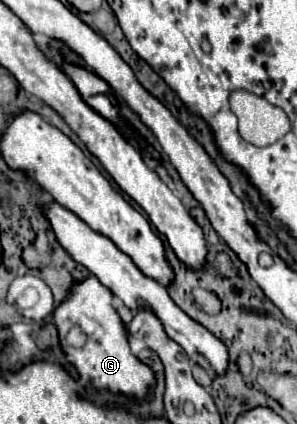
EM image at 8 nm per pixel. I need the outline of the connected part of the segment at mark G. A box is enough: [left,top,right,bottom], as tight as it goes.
[54,276,154,400]

